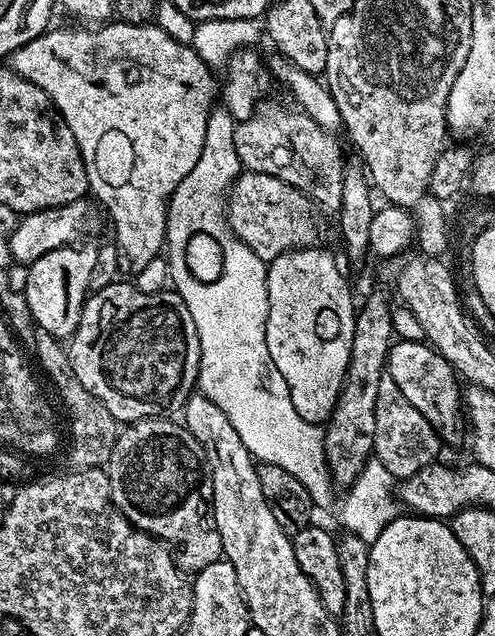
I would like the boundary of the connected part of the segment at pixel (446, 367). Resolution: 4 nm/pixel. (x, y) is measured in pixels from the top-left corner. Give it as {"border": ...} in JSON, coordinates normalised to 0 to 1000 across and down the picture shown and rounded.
{"border":[[[804,533],[786,550],[782,586],[798,597],[816,624],[846,645],[846,651],[855,651],[855,656],[863,657],[863,664],[871,667],[901,700],[923,698],[937,686],[941,690],[943,656],[935,646],[935,610],[931,604],[923,605],[927,593],[915,577],[883,555],[881,547],[846,535]]]}

